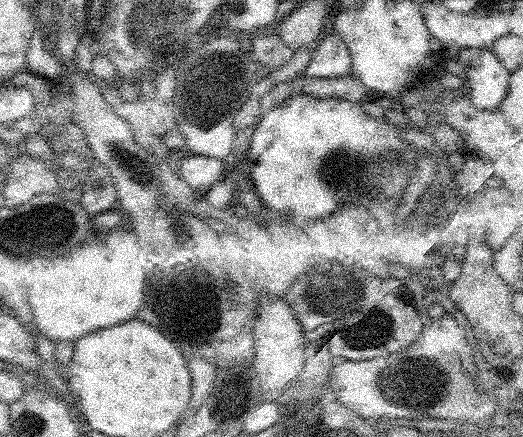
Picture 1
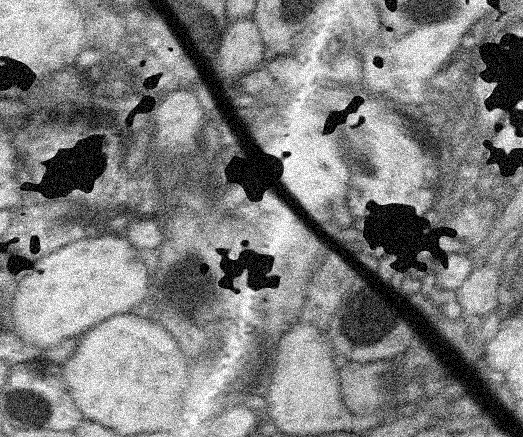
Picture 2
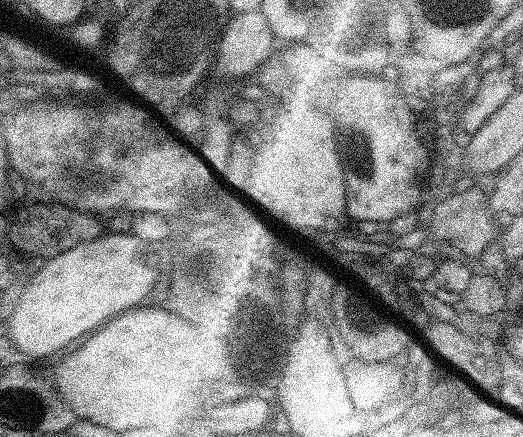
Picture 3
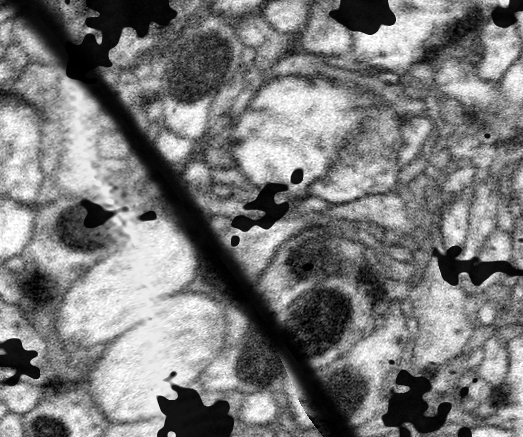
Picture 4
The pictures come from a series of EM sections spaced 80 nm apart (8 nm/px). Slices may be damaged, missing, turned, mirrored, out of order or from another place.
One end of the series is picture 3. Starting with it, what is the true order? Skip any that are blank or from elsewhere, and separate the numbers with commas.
3, 2, 4, 1

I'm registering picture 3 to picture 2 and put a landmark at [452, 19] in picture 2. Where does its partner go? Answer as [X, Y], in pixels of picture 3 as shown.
[472, 20]

